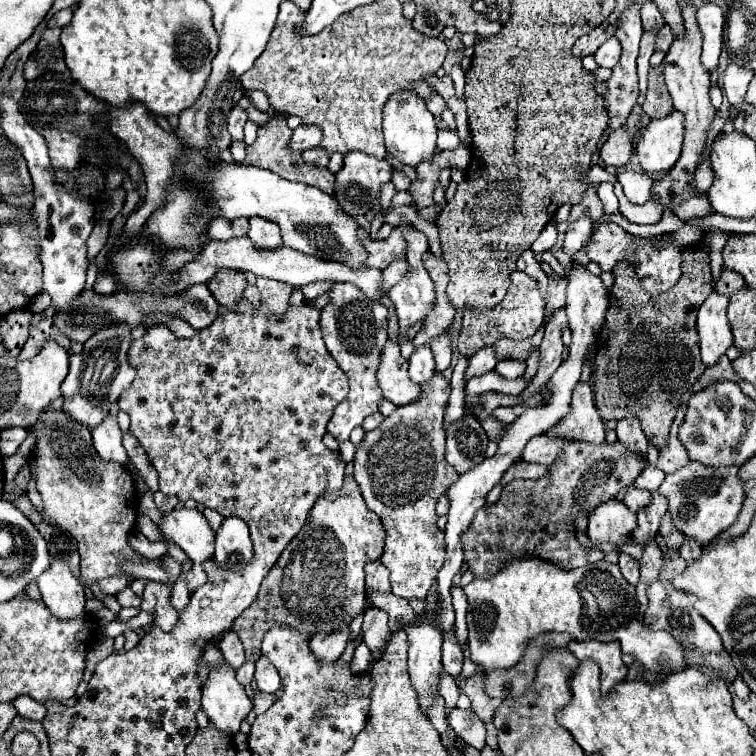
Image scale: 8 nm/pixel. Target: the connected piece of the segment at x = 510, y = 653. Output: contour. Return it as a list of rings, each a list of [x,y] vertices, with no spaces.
[[[529,558],[529,560],[515,560],[513,564],[507,564],[497,576],[489,578],[489,580],[473,580],[473,582],[467,584],[463,590],[465,590],[467,602],[469,602],[469,610],[467,610],[469,658],[471,658],[477,666],[481,666],[483,672],[513,668],[513,666],[523,658],[525,646],[527,646],[535,636],[539,636],[539,634],[543,634],[543,632],[569,632],[569,634],[575,636],[579,642],[581,642],[581,640],[593,640],[593,638],[595,638],[595,640],[601,640],[601,642],[613,642],[613,640],[617,640],[617,642],[621,644],[621,652],[623,652],[623,654],[631,654],[635,660],[639,660],[639,662],[641,662],[645,668],[649,668],[651,672],[669,672],[669,670],[671,670],[671,672],[681,672],[681,670],[685,670],[685,650],[679,648],[679,642],[677,642],[669,632],[651,630],[649,626],[637,622],[637,596],[635,596],[635,586],[631,586],[631,584],[621,576],[617,564],[609,564],[609,562],[601,560],[601,562],[595,562],[595,564],[589,564],[589,566],[583,566],[583,568],[575,568],[575,570],[565,572],[565,570],[555,568],[555,566],[549,564],[549,562],[543,562],[543,560],[533,560],[533,558]]]

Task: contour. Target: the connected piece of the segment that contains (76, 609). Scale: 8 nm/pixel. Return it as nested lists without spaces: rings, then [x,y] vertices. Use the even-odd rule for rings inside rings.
[[[53,558],[51,568],[37,578],[37,586],[55,618],[71,620],[85,614],[83,584],[71,574],[67,560]]]

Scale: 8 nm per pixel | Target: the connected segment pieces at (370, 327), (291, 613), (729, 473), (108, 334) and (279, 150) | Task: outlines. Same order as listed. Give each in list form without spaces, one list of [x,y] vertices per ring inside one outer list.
[[[337,282],[329,290],[329,304],[321,310],[321,332],[329,354],[337,360],[339,368],[349,378],[349,396],[335,408],[333,418],[327,424],[327,432],[337,440],[349,440],[355,426],[361,426],[365,416],[379,412],[379,402],[383,400],[381,388],[377,384],[377,368],[381,362],[381,352],[387,342],[387,308],[375,300],[369,300],[355,284]]]
[[[349,464],[345,470],[345,482],[341,492],[329,492],[321,496],[321,500],[317,500],[317,504],[311,508],[311,518],[305,522],[301,532],[291,540],[291,544],[281,554],[279,562],[263,580],[255,602],[234,620],[233,630],[245,648],[247,660],[255,662],[261,656],[263,634],[273,626],[289,626],[309,638],[315,634],[331,634],[349,626],[351,620],[367,608],[363,568],[365,564],[381,558],[383,544],[385,528],[379,516],[367,510],[365,500],[353,478],[353,466]]]
[[[689,462],[681,470],[667,474],[659,486],[659,494],[669,500],[669,514],[673,526],[687,538],[697,540],[701,546],[709,544],[721,530],[729,528],[743,504],[743,484],[737,476],[739,468],[709,468],[697,462]]]
[[[113,324],[109,328],[103,328],[101,332],[95,332],[83,344],[83,352],[71,354],[69,374],[61,384],[61,392],[65,398],[63,412],[89,430],[103,422],[121,392],[127,390],[135,378],[135,368],[131,368],[127,358],[127,350],[131,346],[129,332],[131,328],[125,328],[125,324]]]
[[[271,118],[269,122],[265,122],[265,126],[259,126],[257,140],[251,146],[247,146],[247,164],[249,166],[257,166],[257,168],[267,168],[267,170],[283,176],[285,180],[313,184],[321,192],[333,196],[333,190],[335,190],[335,174],[331,174],[327,168],[309,166],[309,164],[305,164],[301,160],[299,154],[289,152],[289,136],[291,136],[291,128],[287,126],[287,120],[285,118]]]

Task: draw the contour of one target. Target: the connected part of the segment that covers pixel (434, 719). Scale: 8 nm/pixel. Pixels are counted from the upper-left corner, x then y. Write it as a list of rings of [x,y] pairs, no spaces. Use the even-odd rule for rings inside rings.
[[[437,698],[437,704],[433,704],[433,708],[429,710],[429,720],[439,734],[447,732],[447,718],[445,718],[445,710],[443,710],[443,698]]]

